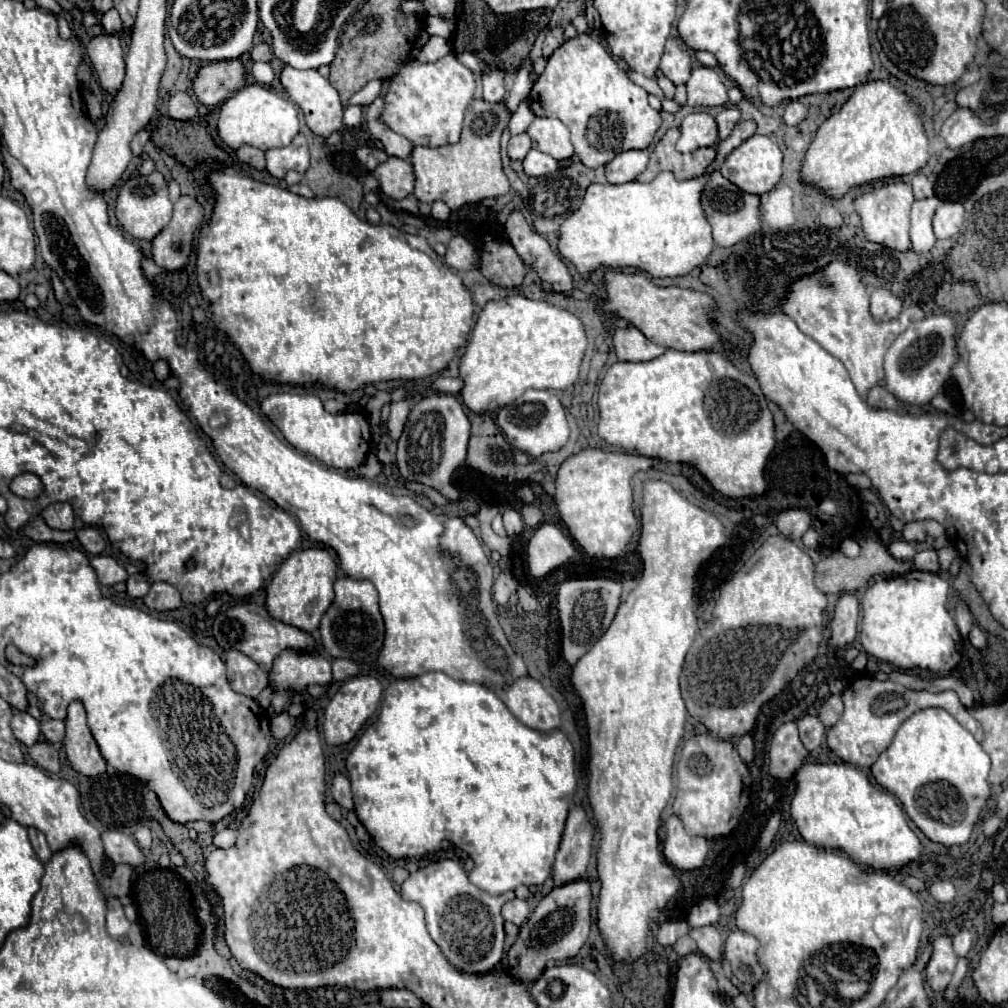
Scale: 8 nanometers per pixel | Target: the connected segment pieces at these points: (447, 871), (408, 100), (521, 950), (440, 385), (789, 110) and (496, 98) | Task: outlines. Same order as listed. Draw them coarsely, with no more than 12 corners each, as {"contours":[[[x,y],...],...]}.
{"contours":[[[446,858],[411,873],[401,897],[423,907],[451,967],[499,967],[501,907]],[[453,57],[407,63],[381,119],[413,145],[457,143],[475,77]],[[591,887],[547,893],[505,953],[521,983],[547,961],[579,953],[591,927]],[[437,377],[433,389],[439,393],[457,395],[463,383],[461,379]],[[791,101],[785,107],[783,123],[799,125],[807,115],[803,103]],[[495,67],[483,75],[483,99],[499,103],[505,97],[505,71]]]}

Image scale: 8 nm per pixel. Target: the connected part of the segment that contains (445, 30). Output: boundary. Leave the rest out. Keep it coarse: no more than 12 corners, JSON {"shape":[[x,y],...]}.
{"shape":[[435,15],[425,21],[429,35],[451,37],[453,23]]}

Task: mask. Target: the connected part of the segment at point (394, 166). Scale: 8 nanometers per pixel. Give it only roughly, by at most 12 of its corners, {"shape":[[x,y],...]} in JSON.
{"shape":[[389,157],[373,171],[391,199],[413,193],[413,167]]}

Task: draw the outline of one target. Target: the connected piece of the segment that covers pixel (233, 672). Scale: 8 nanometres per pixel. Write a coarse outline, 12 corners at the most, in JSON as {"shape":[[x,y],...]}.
{"shape":[[225,651],[231,689],[251,699],[267,673],[239,651]]}

